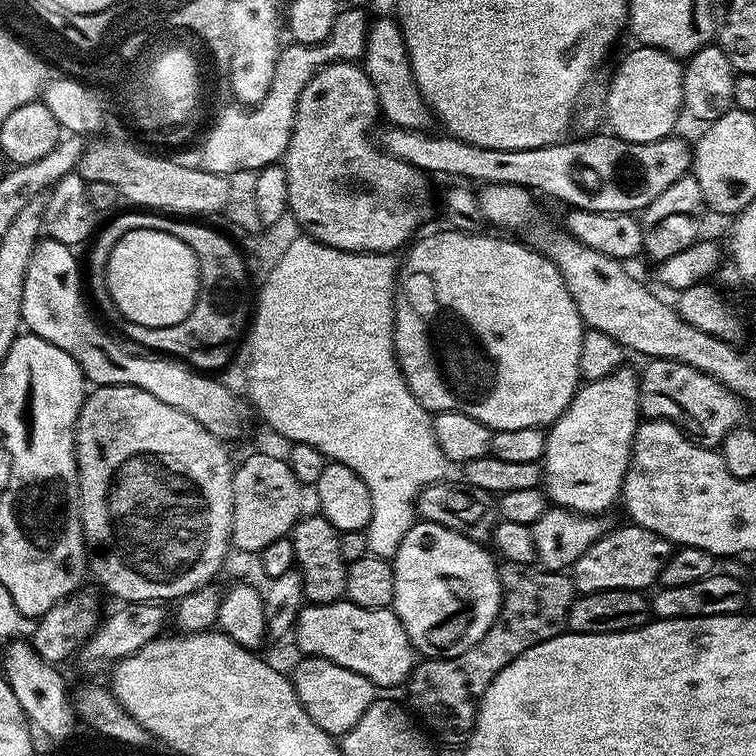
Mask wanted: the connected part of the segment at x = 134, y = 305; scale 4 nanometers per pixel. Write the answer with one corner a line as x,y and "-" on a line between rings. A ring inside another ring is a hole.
134,229
123,234
110,250
108,293
125,321
138,326
173,326
194,310
199,292
198,262
183,237
156,229

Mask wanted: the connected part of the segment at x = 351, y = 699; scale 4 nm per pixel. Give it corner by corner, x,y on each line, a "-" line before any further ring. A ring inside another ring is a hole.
304,656
290,672
292,685
300,699
300,705
314,718
314,722
322,730
326,730
333,738
343,738
366,710
378,699
375,684
362,674
350,670
346,666
338,666
338,662
327,660
324,656

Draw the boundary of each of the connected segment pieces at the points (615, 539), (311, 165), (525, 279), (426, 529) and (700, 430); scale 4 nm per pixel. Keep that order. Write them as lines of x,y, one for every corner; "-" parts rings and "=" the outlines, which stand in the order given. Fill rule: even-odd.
625,524
625,528
613,527
605,536
598,538
598,542
594,542
594,546
590,546
586,554
572,565
570,575
577,593
627,588
648,590
653,587
652,583
655,585
659,581
674,551
672,541
654,530
646,530
641,524
=
356,62
326,65
321,72
314,74
314,78
310,78
310,82
306,82
300,103
304,106
332,104
332,112
301,111
296,117
296,129
292,131
282,161
284,173
288,176
291,219
296,219
312,239
340,251
392,254
395,248
403,249
421,231
420,223
428,216
429,177
374,143
372,127
376,119
381,119
382,113
374,86
363,67
=
447,230
432,232
429,236
421,235
407,249
408,257
398,268
398,295
396,297
396,360
400,363
402,374
418,402
429,414
438,412
464,412
470,418
478,418
488,428
502,430
522,430
523,428
544,428
550,426
566,410
572,395
582,383
580,359
586,325
580,316
578,306
562,278
562,274
539,251
527,248
524,244
515,244
512,240
499,240
496,236
480,236
479,231
-
436,311
453,312
462,323
480,340
455,340
452,337
452,324
448,320
432,320
=
420,520
413,524
411,530
406,534
406,538
402,538
402,546
398,546
395,557
391,561
392,573
394,574
394,598
391,607
394,609
396,617
402,622
412,647
421,657
441,660
442,658
454,658
466,654
466,650
470,650
470,646
477,644
482,638
482,634
486,634
486,630
490,630
490,626
498,618
500,600
504,597
500,589
500,569
497,561
492,561
493,553
491,551
488,553
484,548
487,547
483,543
471,540
469,536
463,536
461,532
450,530
444,524
435,524
429,520
=
649,359
640,377
640,410
649,420
668,420
677,424
703,448
719,449
730,430
741,427
746,404
737,393
710,374
677,360

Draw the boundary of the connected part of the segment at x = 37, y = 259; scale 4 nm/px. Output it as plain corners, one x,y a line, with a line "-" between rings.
47,238
41,239
33,250
33,254
30,258
30,264
28,264
24,289
22,290
22,314
24,319
22,321
23,327
27,329
31,335
42,338
46,342
50,342
54,346
58,346
58,350
66,350
66,354
70,354
70,358
74,358
74,362
80,367
81,372
84,374
85,381
91,382
96,386
103,386
105,384
125,384
126,386
134,386
135,388
141,388
146,390
146,394
154,394
154,398
158,398
158,402
166,402
166,406
174,406
178,410
182,410
182,414
186,414
190,418
194,418
194,422
198,422
210,433
211,436
216,437
221,442
229,442
228,440
240,440
248,432
248,412
250,413
250,404
243,395
239,396
236,392
231,392
226,385
220,380
215,380
215,375
205,374
203,371
197,370
194,367
189,366
182,359
169,358
163,354
142,354
146,356
135,356
132,352
127,352
120,344
115,344
98,325
92,321
92,316
88,313
88,308
84,305
84,292
80,289
80,276
82,280
82,272
78,270
78,262
73,254
75,252
69,245
60,243
57,240
50,240

